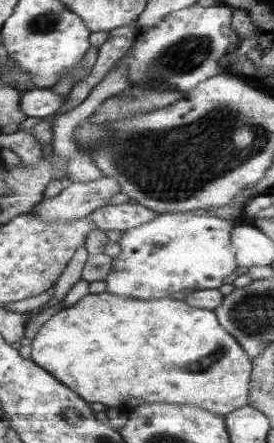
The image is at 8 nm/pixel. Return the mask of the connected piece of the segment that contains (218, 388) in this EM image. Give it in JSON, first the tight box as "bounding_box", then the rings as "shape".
{"bounding_box":[33,291,255,416],"shape":[[[110,291],[99,294],[88,294],[79,302],[69,308],[64,308],[44,325],[38,337],[33,340],[33,359],[42,368],[51,372],[64,385],[77,391],[89,403],[103,403],[107,407],[118,407],[127,413],[144,404],[152,403],[180,403],[182,405],[195,405],[203,407],[216,415],[227,416],[237,409],[246,407],[251,403],[253,390],[253,371],[255,361],[250,354],[240,345],[240,342],[221,323],[218,314],[208,308],[192,307],[192,304],[183,300],[176,300],[170,297],[153,300],[141,300],[131,297],[124,297],[113,294]]]}

